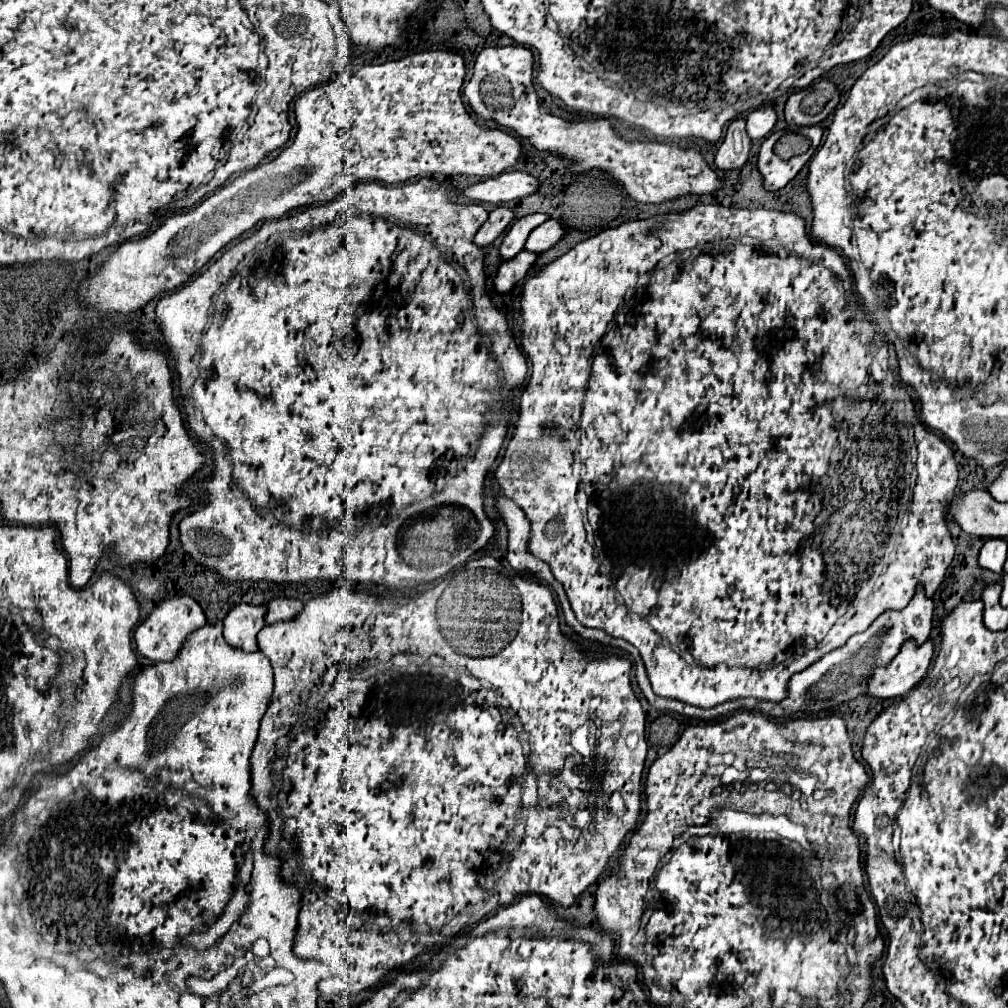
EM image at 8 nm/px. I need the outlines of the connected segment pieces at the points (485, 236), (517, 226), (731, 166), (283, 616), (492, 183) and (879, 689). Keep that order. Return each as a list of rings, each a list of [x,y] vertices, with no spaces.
[[[497,206],[495,210],[491,210],[489,212],[489,218],[487,218],[487,222],[479,228],[479,232],[475,234],[475,244],[479,244],[479,246],[487,246],[487,244],[491,244],[497,236],[501,236],[505,230],[507,230],[507,226],[511,224],[515,220],[515,210],[511,210],[511,208],[507,208],[507,206]]]
[[[535,212],[535,214],[529,214],[529,216],[523,216],[519,220],[515,220],[515,224],[511,226],[511,230],[507,232],[499,252],[505,260],[517,256],[523,248],[525,248],[525,240],[529,236],[529,232],[533,228],[537,228],[539,224],[543,224],[545,220],[549,220],[549,214],[543,214],[543,212]]]
[[[735,118],[729,124],[723,144],[715,154],[715,166],[723,172],[737,170],[747,162],[749,150],[751,150],[751,140],[745,134],[745,118]]]
[[[273,598],[267,604],[267,614],[265,614],[265,624],[275,624],[281,620],[291,620],[293,616],[297,616],[303,608],[301,600],[293,600],[293,598]]]
[[[503,172],[495,178],[481,180],[465,190],[467,198],[477,200],[477,202],[491,202],[491,204],[501,204],[509,200],[519,200],[535,194],[539,190],[539,180],[531,176],[529,172]]]
[[[933,638],[925,640],[925,644],[907,640],[901,646],[901,652],[893,658],[893,664],[887,668],[877,668],[877,674],[871,676],[867,694],[875,698],[895,698],[909,692],[927,674],[933,648]]]

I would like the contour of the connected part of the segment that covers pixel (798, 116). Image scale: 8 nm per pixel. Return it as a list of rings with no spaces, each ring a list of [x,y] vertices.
[[[819,80],[811,84],[811,88],[799,90],[789,96],[785,104],[785,122],[789,126],[813,126],[813,116],[817,116],[817,124],[823,122],[829,112],[835,110],[839,102],[839,92],[827,80]]]

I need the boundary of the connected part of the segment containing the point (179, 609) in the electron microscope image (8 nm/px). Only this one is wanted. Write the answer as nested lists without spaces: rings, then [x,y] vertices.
[[[191,596],[167,598],[157,604],[157,608],[151,612],[151,616],[145,622],[141,622],[137,626],[137,630],[135,630],[137,652],[153,662],[173,660],[173,658],[177,658],[179,650],[183,648],[185,638],[191,636],[197,628],[203,628],[205,624],[207,624],[207,616],[205,616],[203,608]]]

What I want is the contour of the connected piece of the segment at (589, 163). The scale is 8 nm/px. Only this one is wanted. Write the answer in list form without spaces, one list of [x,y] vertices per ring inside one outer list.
[[[519,44],[481,50],[473,66],[473,78],[465,86],[465,96],[473,112],[483,120],[495,120],[503,126],[513,128],[537,150],[573,158],[575,174],[593,168],[609,172],[625,188],[625,192],[639,202],[659,204],[683,194],[711,194],[713,190],[721,188],[717,174],[693,148],[681,150],[673,144],[663,142],[625,142],[617,136],[609,120],[569,124],[561,118],[541,112],[539,98],[533,88],[533,64],[533,52]]]

